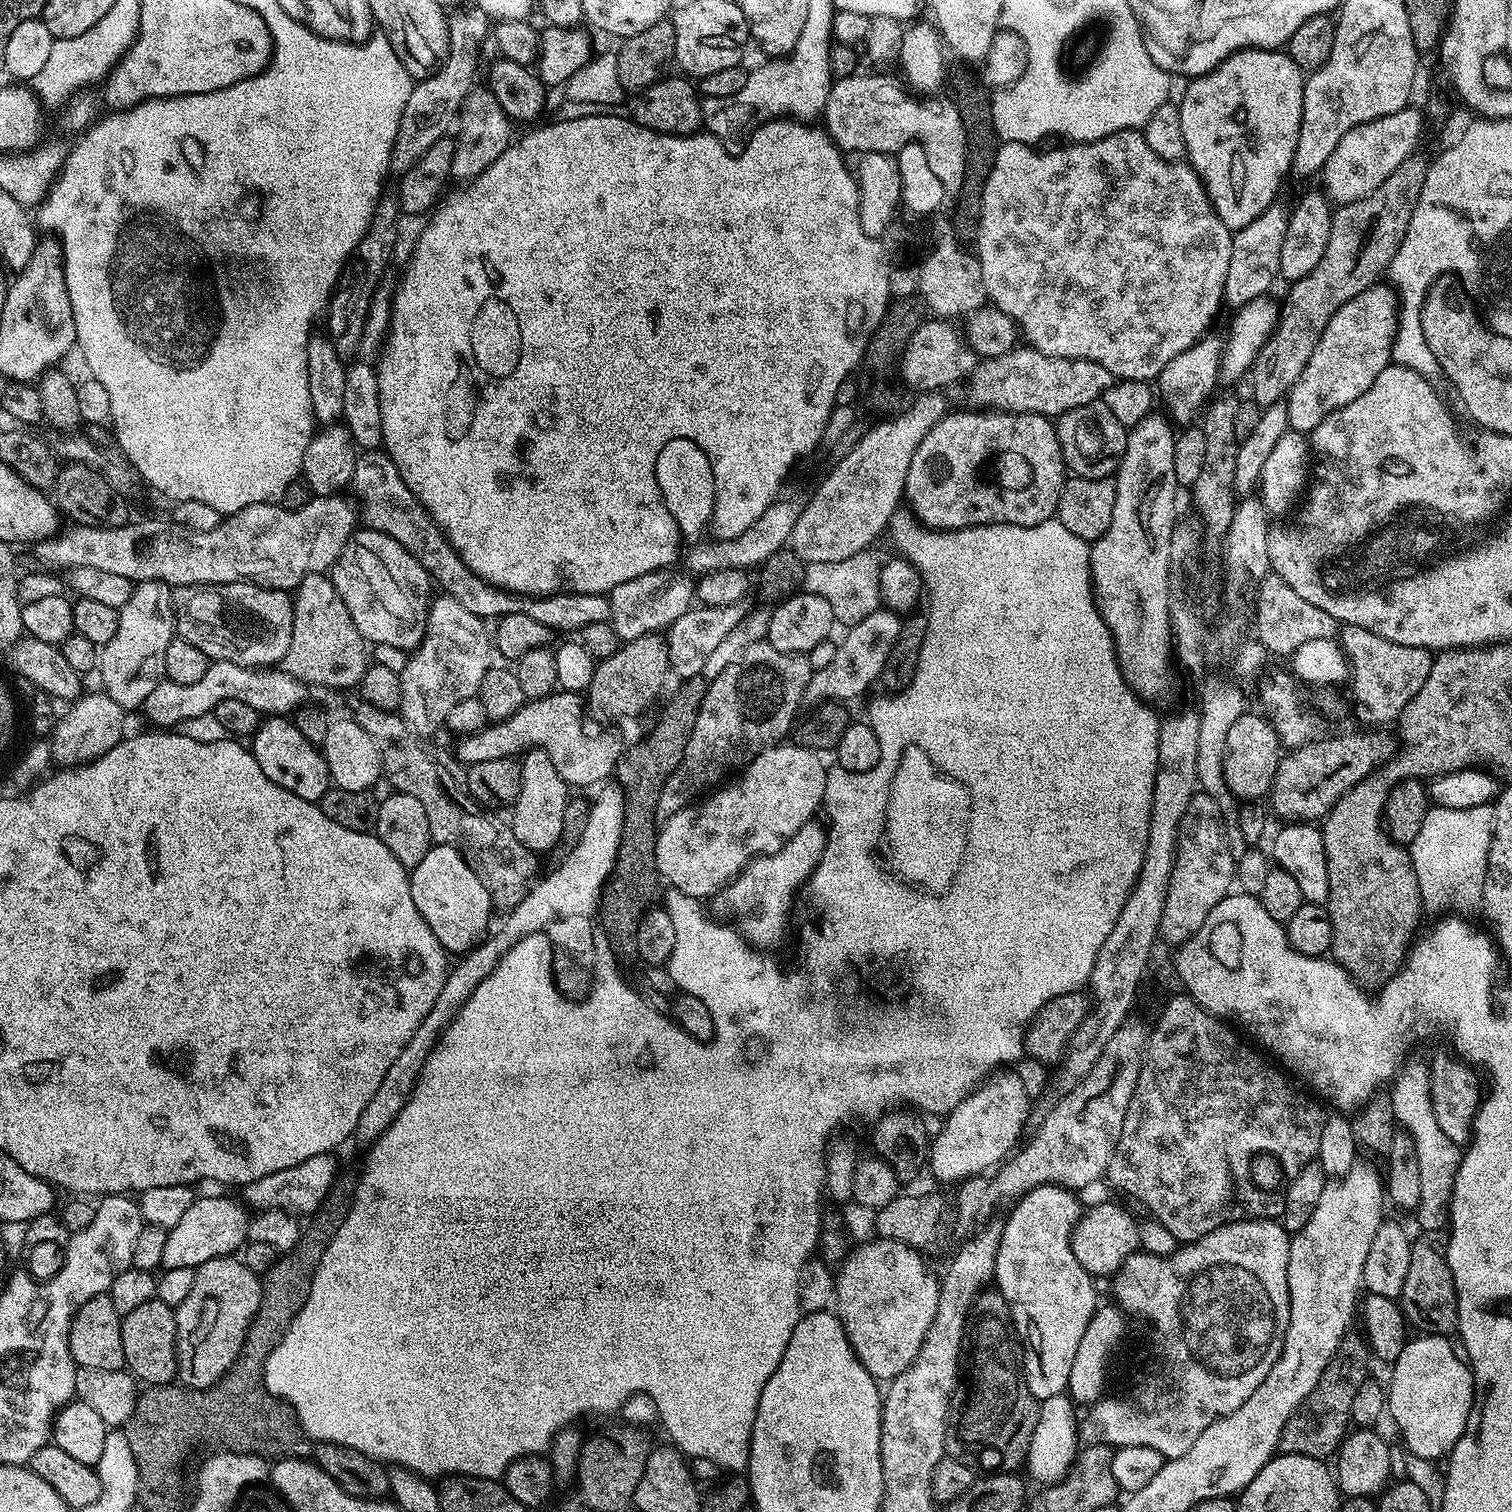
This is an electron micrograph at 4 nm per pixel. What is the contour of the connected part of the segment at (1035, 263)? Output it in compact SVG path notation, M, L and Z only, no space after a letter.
M1143 131L1115 132L1101 140L1072 142L1064 147L1068 148L1052 148L1049 152L1035 152L1037 149L1030 144L1010 144L1004 142L997 147L994 166L986 178L984 193L980 199L980 223L974 232L974 235L976 235L974 255L982 266L982 282L986 286L988 300L992 306L1013 319L1014 323L1016 323L1019 328L1019 335L1023 337L1029 348L1037 348L1042 354L1053 356L1054 358L1098 362L1098 366L1106 366L1106 370L1110 370L1110 374L1117 381L1155 381L1157 377L1159 377L1160 372L1170 361L1174 358L1178 358L1178 354L1182 354L1182 350L1186 350L1191 344L1196 343L1201 336L1205 335L1205 333L1211 329L1208 327L1211 326L1212 319L1216 316L1216 311L1222 308L1224 304L1224 287L1226 286L1226 270L1230 270L1230 250L1232 249L1233 229L1227 228L1222 222L1222 218L1218 218L1218 214L1212 205L1212 199L1208 197L1208 189L1204 187L1204 181L1200 179L1200 175L1197 174L1196 169L1184 162L1173 162L1171 160L1158 158L1158 154L1154 154L1154 150L1150 150L1150 146L1146 146L1146 138L1144 137Z

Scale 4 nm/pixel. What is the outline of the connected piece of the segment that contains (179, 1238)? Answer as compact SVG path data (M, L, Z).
M203 1196L192 1203L190 1210L186 1210L186 1215L180 1219L178 1226L168 1229L166 1247L162 1253L162 1265L164 1268L194 1268L198 1269L210 1258L222 1258L239 1253L248 1240L248 1222L250 1212L243 1203L231 1200L228 1196Z

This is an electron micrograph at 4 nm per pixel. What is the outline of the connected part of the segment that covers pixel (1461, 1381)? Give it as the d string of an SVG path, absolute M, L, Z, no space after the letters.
M1422 1334L1409 1339L1396 1361L1393 1361L1392 1378L1386 1390L1386 1408L1400 1430L1407 1448L1426 1460L1447 1457L1464 1435L1469 1414L1475 1400L1475 1380L1471 1367L1455 1352L1445 1335Z

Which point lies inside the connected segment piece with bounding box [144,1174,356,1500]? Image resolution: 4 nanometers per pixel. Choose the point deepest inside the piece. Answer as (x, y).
(237, 1414)

